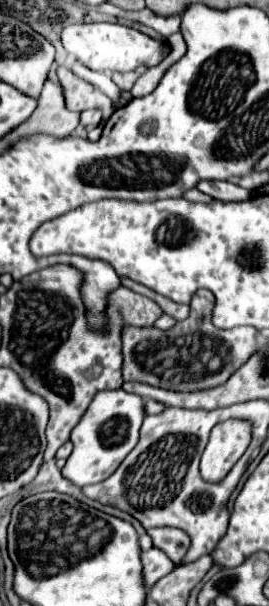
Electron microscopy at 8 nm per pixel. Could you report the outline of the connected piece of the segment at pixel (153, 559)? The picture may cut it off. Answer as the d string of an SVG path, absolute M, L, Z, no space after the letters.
M151 548L151 550L143 552L141 560L143 560L143 576L145 576L147 588L151 588L157 580L167 576L175 566L175 564L171 564L171 560L167 560L167 554L161 552L159 548Z

